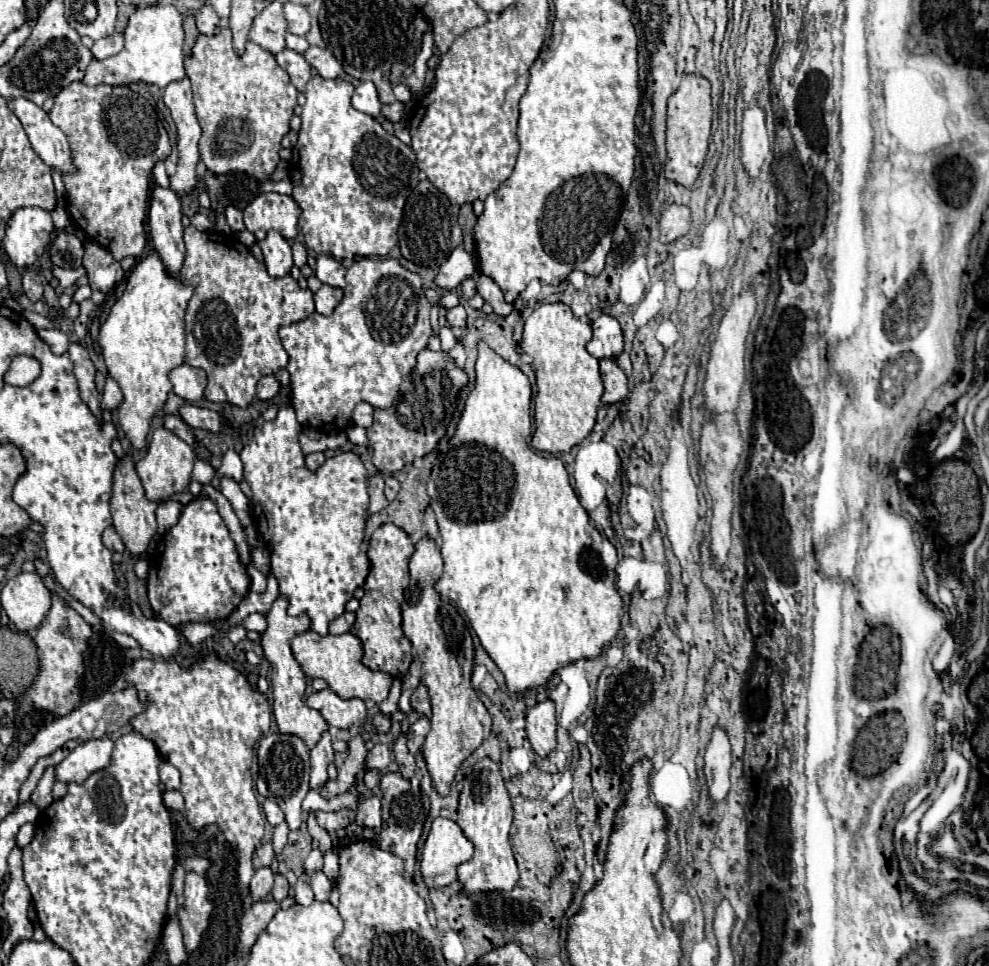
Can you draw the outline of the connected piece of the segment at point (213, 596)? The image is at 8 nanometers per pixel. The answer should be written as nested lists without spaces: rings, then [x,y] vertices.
[[[209,497],[189,501],[175,527],[171,527],[149,559],[149,601],[157,619],[177,627],[193,621],[229,617],[249,591],[249,577],[229,537],[229,529]]]

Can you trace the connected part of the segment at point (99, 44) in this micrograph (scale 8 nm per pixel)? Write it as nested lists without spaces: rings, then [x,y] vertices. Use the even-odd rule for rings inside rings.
[[[115,31],[115,35],[107,35],[95,41],[95,45],[91,47],[91,53],[95,55],[95,59],[105,59],[105,57],[117,55],[121,49],[123,49],[123,33]]]

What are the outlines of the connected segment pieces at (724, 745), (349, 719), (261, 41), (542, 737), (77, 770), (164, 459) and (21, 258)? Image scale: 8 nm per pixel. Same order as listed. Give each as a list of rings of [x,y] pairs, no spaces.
[[[715,727],[705,753],[705,781],[709,799],[713,805],[725,801],[729,791],[729,769],[731,769],[731,745],[727,733]]]
[[[325,689],[319,693],[311,693],[307,697],[307,707],[317,709],[331,727],[349,729],[353,725],[363,725],[367,709],[361,699],[341,699],[333,691]]]
[[[273,1],[269,7],[265,7],[255,17],[249,31],[249,39],[273,55],[285,49],[285,35],[287,35],[287,21],[283,15],[283,5],[279,1]]]
[[[545,699],[527,709],[527,737],[533,745],[533,751],[539,757],[547,757],[555,749],[555,703]]]
[[[109,737],[89,739],[83,745],[77,745],[59,765],[55,777],[63,783],[83,783],[91,773],[101,771],[109,765],[111,751],[115,743]]]
[[[157,427],[151,435],[151,441],[147,445],[147,455],[135,463],[137,467],[137,475],[145,487],[145,495],[151,501],[165,501],[175,493],[181,493],[183,489],[187,489],[189,481],[191,481],[191,471],[193,471],[193,463],[195,463],[195,453],[189,445],[185,445],[183,439],[179,439],[173,431],[165,429],[165,427]]]
[[[39,207],[15,209],[7,221],[7,235],[3,249],[17,267],[31,267],[43,253],[51,239],[51,215]]]

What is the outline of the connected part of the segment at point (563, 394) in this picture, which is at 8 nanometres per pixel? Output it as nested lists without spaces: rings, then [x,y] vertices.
[[[563,303],[539,305],[527,319],[521,339],[523,353],[533,357],[533,369],[537,377],[537,395],[535,395],[535,433],[531,445],[537,451],[545,453],[567,453],[573,445],[581,443],[595,425],[599,399],[603,395],[603,381],[599,375],[599,361],[587,353],[585,345],[591,339],[591,325],[573,317],[571,309]]]

